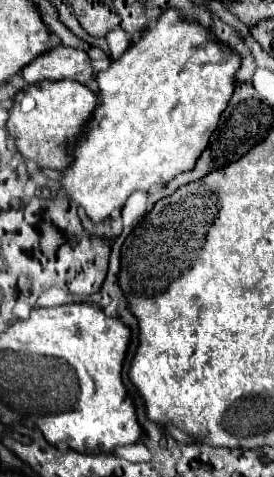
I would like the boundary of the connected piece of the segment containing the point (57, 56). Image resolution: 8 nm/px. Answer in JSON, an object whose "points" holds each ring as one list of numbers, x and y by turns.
{"points":[[54,46,52,50,40,54,34,58,20,76,26,80,26,84,34,84,40,80,76,80,86,84,94,78,94,70,90,66,90,58,82,50,66,48,66,46]]}

